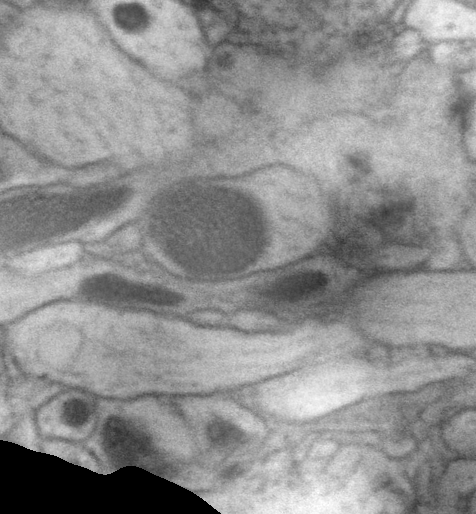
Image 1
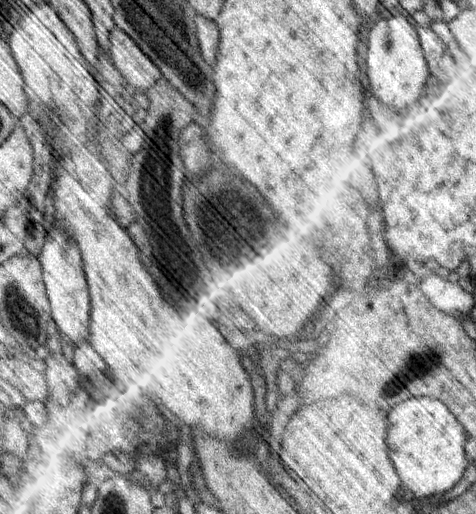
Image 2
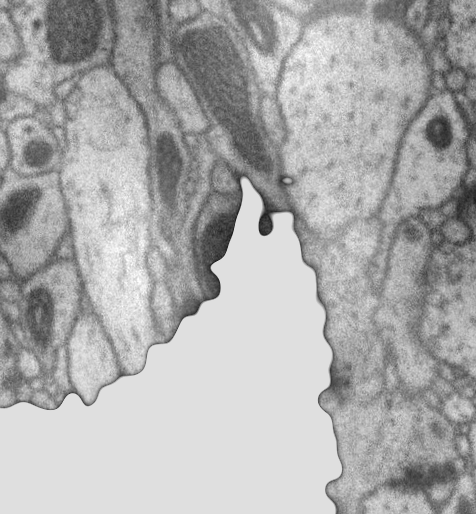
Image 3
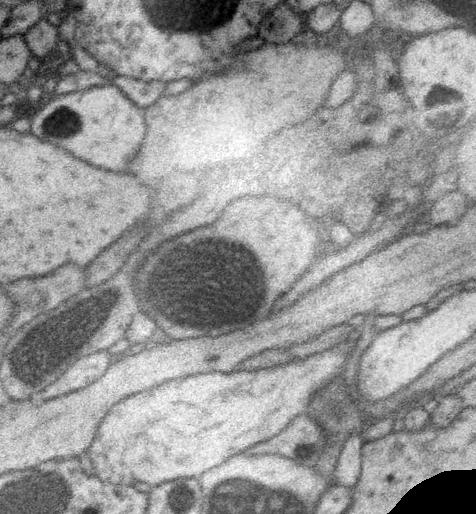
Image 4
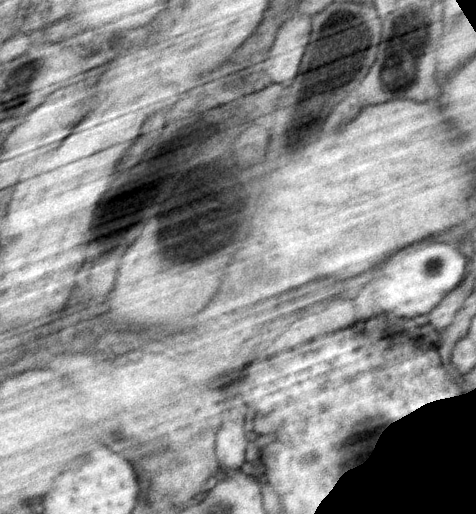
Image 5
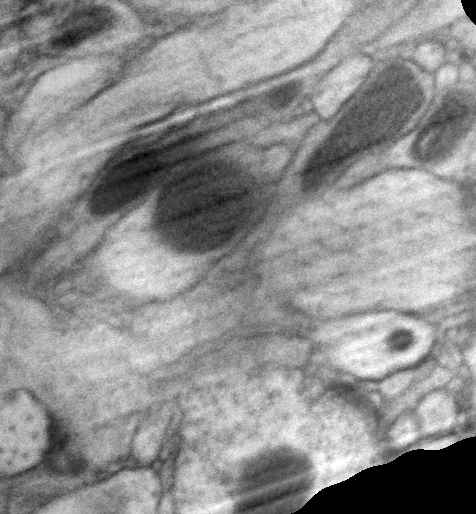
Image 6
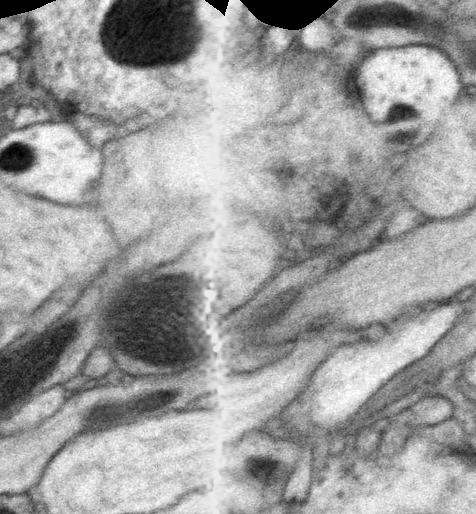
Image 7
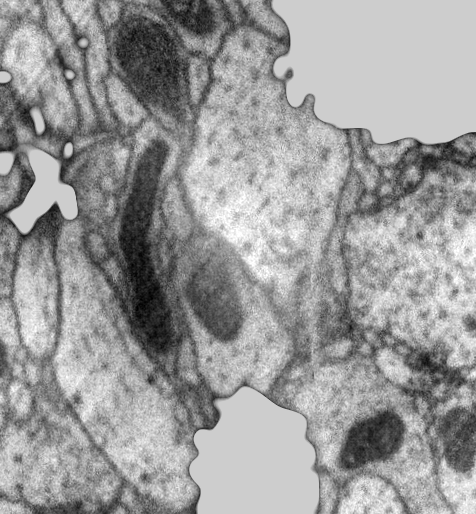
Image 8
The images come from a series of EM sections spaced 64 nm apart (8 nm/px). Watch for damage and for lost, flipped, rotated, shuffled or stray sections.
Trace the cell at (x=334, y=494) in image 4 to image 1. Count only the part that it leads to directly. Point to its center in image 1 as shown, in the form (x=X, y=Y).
(x=194, y=477)

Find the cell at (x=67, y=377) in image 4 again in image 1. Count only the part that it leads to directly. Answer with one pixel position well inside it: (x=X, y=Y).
(x=34, y=263)

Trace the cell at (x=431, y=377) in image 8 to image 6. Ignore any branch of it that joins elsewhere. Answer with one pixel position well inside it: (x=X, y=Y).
(x=148, y=441)

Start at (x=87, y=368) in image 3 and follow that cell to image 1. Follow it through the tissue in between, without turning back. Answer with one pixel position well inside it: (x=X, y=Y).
(x=313, y=391)

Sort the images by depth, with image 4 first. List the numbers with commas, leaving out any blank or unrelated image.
4, 7, 1, 3, 6, 5, 2, 8

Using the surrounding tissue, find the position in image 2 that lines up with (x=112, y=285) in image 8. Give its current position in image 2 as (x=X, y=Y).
(x=138, y=244)

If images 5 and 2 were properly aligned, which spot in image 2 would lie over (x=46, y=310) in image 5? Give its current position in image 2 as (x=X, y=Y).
(x=241, y=389)

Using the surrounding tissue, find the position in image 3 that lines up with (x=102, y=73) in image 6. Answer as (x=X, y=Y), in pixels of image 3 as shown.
(x=88, y=321)

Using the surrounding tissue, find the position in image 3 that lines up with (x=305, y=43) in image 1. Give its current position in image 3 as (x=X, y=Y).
(x=444, y=312)

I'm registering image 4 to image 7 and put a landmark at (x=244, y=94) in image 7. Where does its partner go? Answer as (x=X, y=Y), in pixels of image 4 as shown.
(x=287, y=80)

